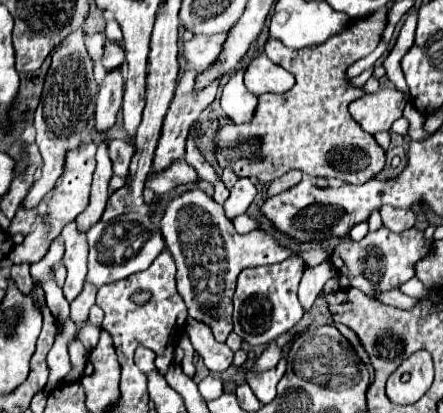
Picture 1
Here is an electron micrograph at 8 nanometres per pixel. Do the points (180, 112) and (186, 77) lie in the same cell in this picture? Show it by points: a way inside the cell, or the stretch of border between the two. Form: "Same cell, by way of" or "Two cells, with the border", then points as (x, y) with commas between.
Same cell, by way of (180, 95)

